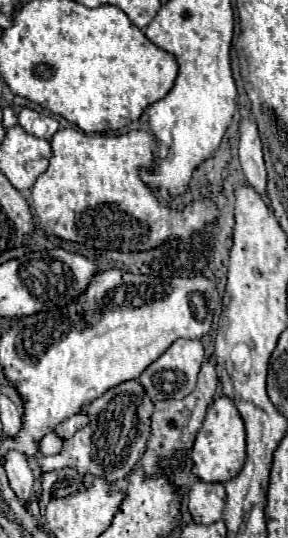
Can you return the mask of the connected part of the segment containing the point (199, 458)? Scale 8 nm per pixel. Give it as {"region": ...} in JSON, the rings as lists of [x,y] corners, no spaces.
{"region":[[[227,396],[217,398],[203,420],[201,430],[197,432],[193,452],[191,452],[193,470],[191,474],[203,482],[229,482],[245,464],[245,428],[243,420]]]}

